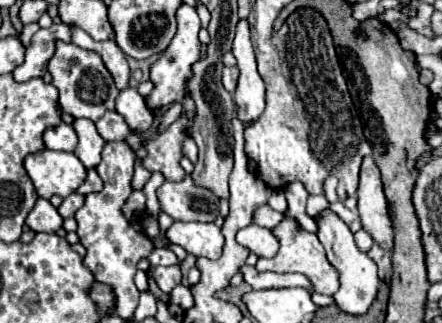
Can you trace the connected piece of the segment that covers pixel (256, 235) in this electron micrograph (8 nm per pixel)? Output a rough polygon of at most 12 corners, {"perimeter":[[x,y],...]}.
{"perimeter":[[254,223],[240,229],[236,241],[258,257],[274,257],[280,241]]}

